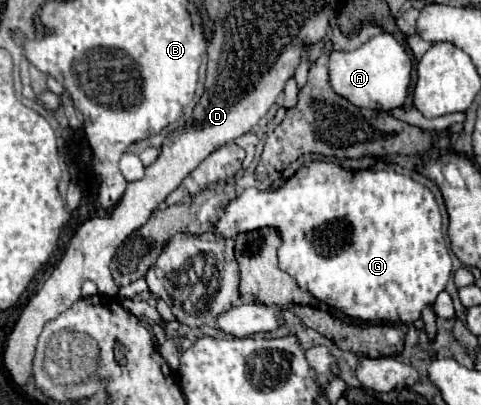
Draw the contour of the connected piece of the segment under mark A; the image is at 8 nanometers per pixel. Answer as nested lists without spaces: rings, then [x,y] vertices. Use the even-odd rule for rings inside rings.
[[[386,32],[374,36],[354,52],[332,52],[330,56],[330,80],[334,92],[360,108],[390,112],[404,106],[410,72],[412,60],[408,58],[406,50]]]

